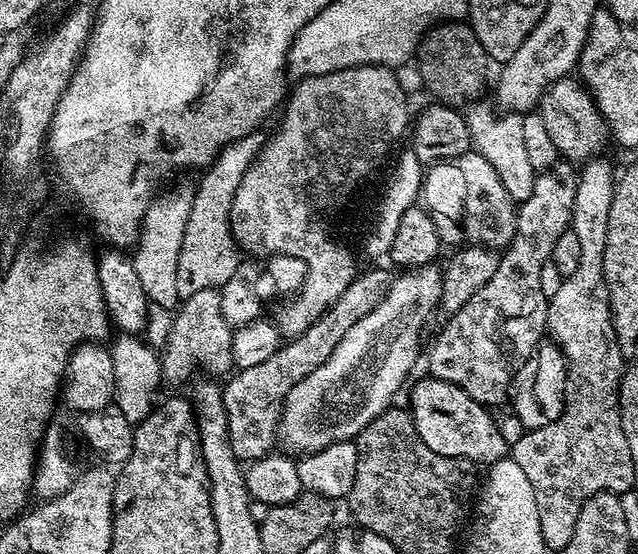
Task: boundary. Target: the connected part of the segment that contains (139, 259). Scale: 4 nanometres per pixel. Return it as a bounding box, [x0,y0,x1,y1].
[133,190,191,308]

